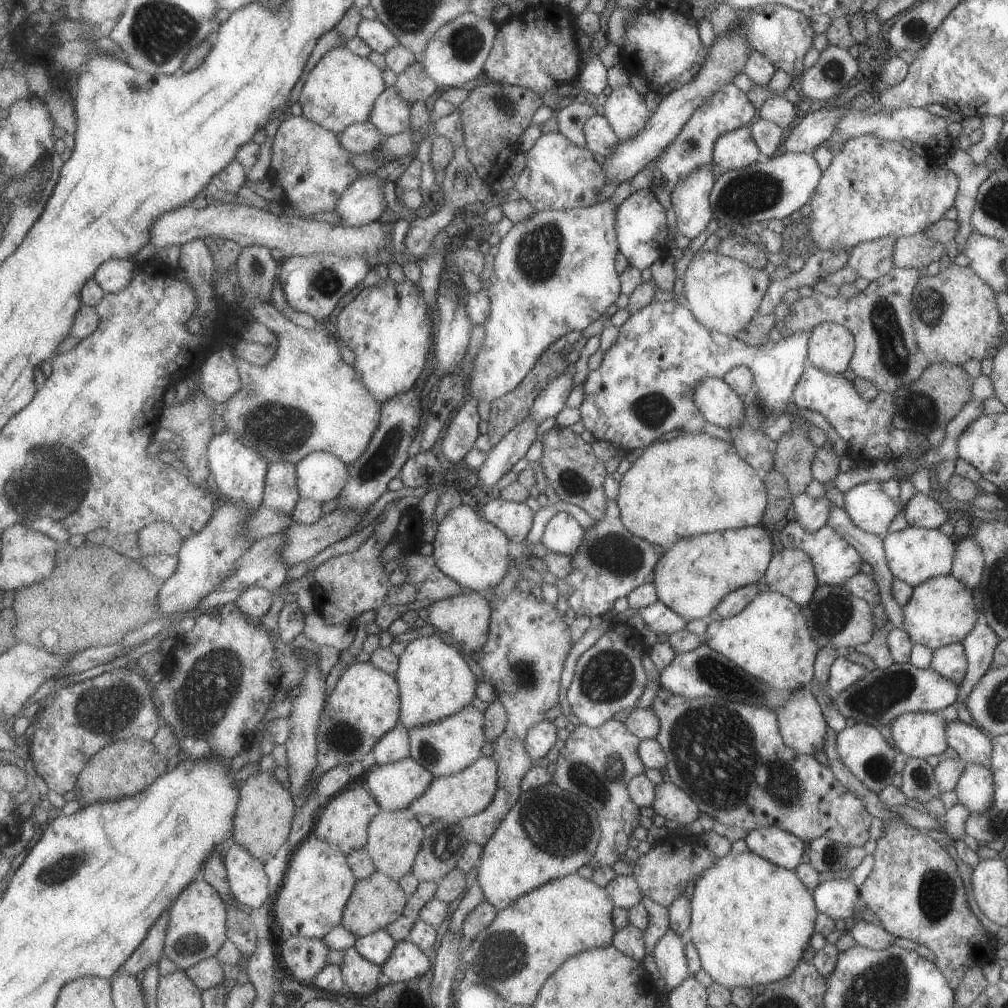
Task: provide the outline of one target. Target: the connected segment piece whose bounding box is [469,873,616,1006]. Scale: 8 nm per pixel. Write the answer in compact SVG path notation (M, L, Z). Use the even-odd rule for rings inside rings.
M579 873L560 878L500 911L496 921L473 940L469 962L482 976L484 983L502 995L510 1006L535 1006L549 979L570 958L589 949L613 945L616 932L612 920L614 908L605 888L592 880L580 877Z

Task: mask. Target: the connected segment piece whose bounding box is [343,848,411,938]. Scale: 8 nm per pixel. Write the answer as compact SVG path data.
M368 848L356 850L355 853L349 855L349 859L359 881L348 903L343 926L359 938L374 934L398 922L404 916L411 900L401 881L388 876L385 872L380 872Z

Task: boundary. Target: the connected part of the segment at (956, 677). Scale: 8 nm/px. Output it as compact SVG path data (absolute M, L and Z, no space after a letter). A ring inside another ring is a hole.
M957 642L934 649L930 667L944 678L952 680L960 688L968 670L965 648L962 643Z

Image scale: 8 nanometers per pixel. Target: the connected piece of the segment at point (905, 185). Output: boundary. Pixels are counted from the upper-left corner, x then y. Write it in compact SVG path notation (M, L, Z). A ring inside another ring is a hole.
M874 134L850 138L842 152L833 155L830 166L823 171L822 178L810 197L810 238L820 251L844 256L860 242L886 236L897 239L924 233L928 226L943 219L946 211L954 206L959 184L958 174L937 164L930 155L924 158L918 156L912 149L904 148L901 142L878 138Z

